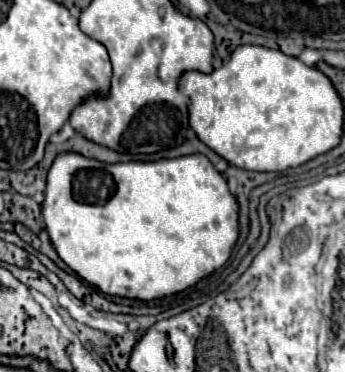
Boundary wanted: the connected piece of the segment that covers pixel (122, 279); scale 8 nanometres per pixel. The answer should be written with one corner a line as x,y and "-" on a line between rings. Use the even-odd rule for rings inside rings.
59,154
47,176
43,220
45,220
45,230
49,232
49,238
57,250
59,258
73,272
77,272
85,282
89,282
93,288
97,288
103,294
135,298
135,300
157,300
157,298
173,296
177,292
183,292
183,290
195,286
201,278
211,276
215,270
219,270
229,260
231,250
235,248
239,232
241,232
239,230
239,202
231,194
223,174
217,172
215,166
211,164
211,160
203,154
181,156
181,158
173,158
173,160
157,160
157,162
119,162
119,164
101,164
101,162
83,158
81,154

